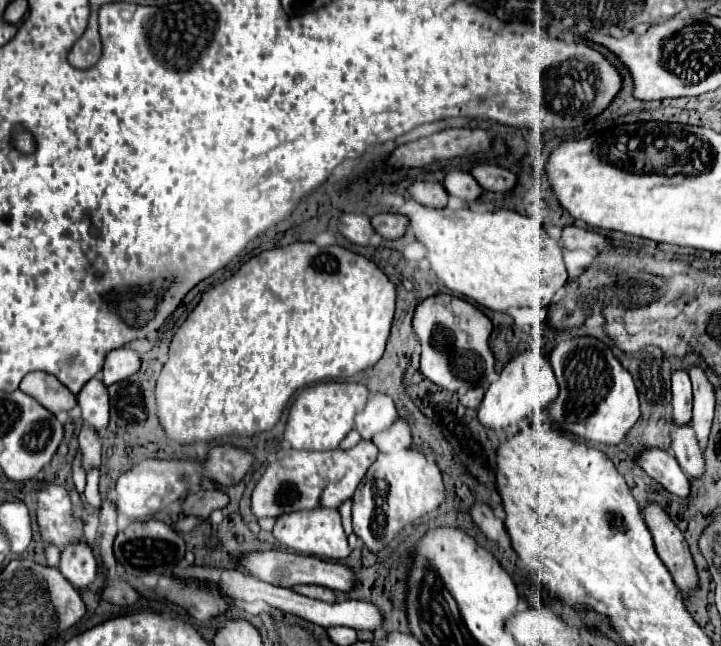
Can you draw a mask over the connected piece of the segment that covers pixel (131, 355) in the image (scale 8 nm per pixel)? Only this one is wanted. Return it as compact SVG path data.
M121 347L121 349L109 351L109 355L105 357L103 371L101 371L101 381L109 387L111 383L117 383L137 373L139 367L141 367L141 359L133 349Z

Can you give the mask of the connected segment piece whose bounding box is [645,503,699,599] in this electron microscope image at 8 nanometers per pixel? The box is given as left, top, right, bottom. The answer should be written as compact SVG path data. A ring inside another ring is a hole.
M649 503L645 507L645 523L653 535L659 559L673 575L673 581L683 593L683 597L689 599L689 595L695 593L699 587L699 575L691 559L687 541L683 539L683 533L675 527L675 523L667 517L667 513L655 503Z

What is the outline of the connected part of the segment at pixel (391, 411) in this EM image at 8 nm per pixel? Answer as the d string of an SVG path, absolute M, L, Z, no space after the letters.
M375 393L369 397L369 403L361 415L355 419L355 429L363 439L373 439L377 433L387 431L397 421L397 409L389 395Z

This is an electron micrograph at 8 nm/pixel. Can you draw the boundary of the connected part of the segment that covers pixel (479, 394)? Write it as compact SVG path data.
M477 389L477 391L465 391L459 395L459 403L467 409L477 409L481 405L481 399L483 399L483 389Z

